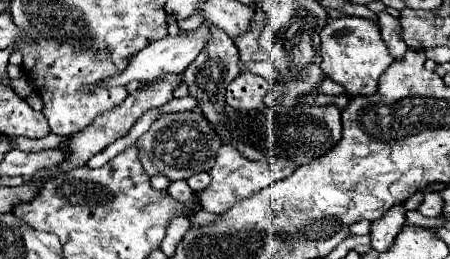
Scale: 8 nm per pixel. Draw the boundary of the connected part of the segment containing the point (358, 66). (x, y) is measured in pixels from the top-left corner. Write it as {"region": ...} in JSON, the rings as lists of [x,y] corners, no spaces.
{"region":[[[330,18],[320,32],[322,44],[322,72],[346,88],[348,94],[374,94],[378,90],[378,78],[392,64],[392,56],[380,36],[380,30],[374,22],[366,18]]]}

